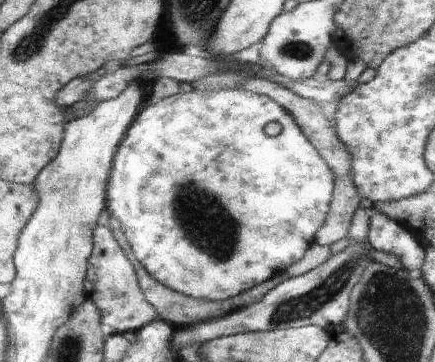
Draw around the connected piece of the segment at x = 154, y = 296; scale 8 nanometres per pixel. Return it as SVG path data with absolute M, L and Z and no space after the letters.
M111 216L111 220L109 220L109 226L111 226L111 230L113 230L113 234L115 234L115 238L117 238L117 242L119 242L119 246L123 248L123 252L129 256L129 262L133 264L133 268L135 271L135 276L137 277L137 284L139 284L139 288L141 288L141 292L143 292L143 296L145 300L155 308L155 312L159 314L159 316L163 316L167 322L171 322L171 324L177 324L177 326L189 326L189 324L195 324L195 322L201 322L201 320L209 320L209 318L217 318L217 316L221 316L221 314L227 314L227 312L231 312L233 308L241 308L241 306L247 306L247 304L251 304L251 302L255 302L255 300L261 300L261 296L271 288L271 286L275 286L275 284L279 284L281 280L277 280L277 278L273 278L273 280L267 280L267 282L263 282L263 284L259 284L259 286L255 286L255 288L251 288L251 290L247 290L247 292L243 292L243 294L239 294L239 296L235 296L235 298L229 298L229 300L223 300L223 302L211 302L211 300L195 300L195 298L189 298L189 296L183 296L183 294L179 294L179 292L173 292L173 290L169 290L169 288L165 288L163 284L159 284L147 270L145 270L144 266L133 256L133 252L131 252L131 248L129 248L129 242L127 242L127 238L125 238L125 234L123 234L123 230L121 230L121 224L117 222L117 218L113 218Z

